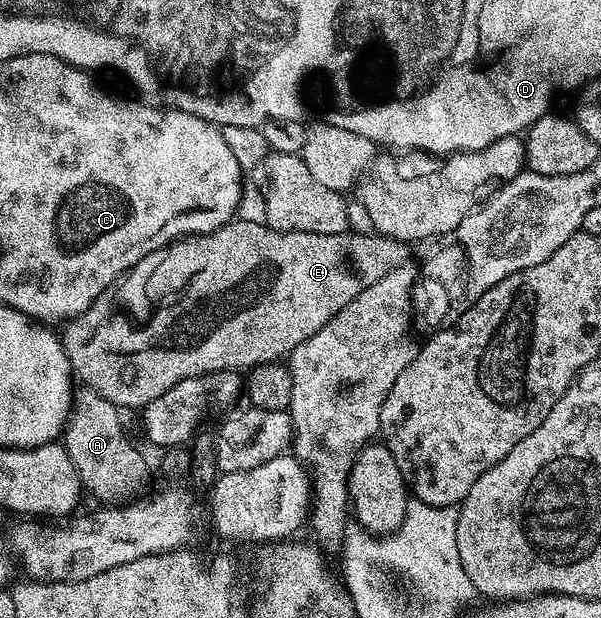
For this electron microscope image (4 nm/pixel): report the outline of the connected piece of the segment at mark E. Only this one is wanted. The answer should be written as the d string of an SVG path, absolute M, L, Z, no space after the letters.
M233 219L229 224L220 226L216 230L211 231L214 238L210 238L212 246L212 256L208 262L208 272L206 268L196 272L196 280L186 284L186 286L176 286L176 284L168 284L168 278L160 278L156 280L154 276L152 280L152 296L154 296L154 314L152 318L142 316L142 320L148 324L146 328L130 328L124 320L120 320L116 314L112 314L112 308L108 306L108 293L100 294L100 298L96 298L92 302L92 306L88 310L84 310L84 314L75 316L73 320L65 321L63 332L60 332L62 349L66 351L66 357L70 363L70 371L75 377L82 379L81 383L88 386L92 390L96 390L104 398L108 398L108 402L118 405L119 409L135 408L141 410L147 404L151 404L156 398L160 398L160 394L164 394L168 390L172 390L172 386L176 386L180 382L184 382L193 376L209 376L216 372L238 372L239 370L249 370L255 368L257 364L267 366L273 365L281 358L289 357L292 350L296 350L296 346L300 346L300 342L304 342L308 338L312 338L312 334L316 334L325 326L331 318L337 314L341 308L348 306L348 302L352 302L352 298L356 298L356 294L360 294L368 286L372 286L372 282L378 282L380 278L384 278L384 274L388 274L388 270L394 270L396 266L407 263L410 257L409 243L404 240L394 240L391 236L380 236L377 234L363 234L353 230L347 230L340 234L308 234L307 232L277 232L271 228L269 224L257 224L256 222L244 222L240 219Z

